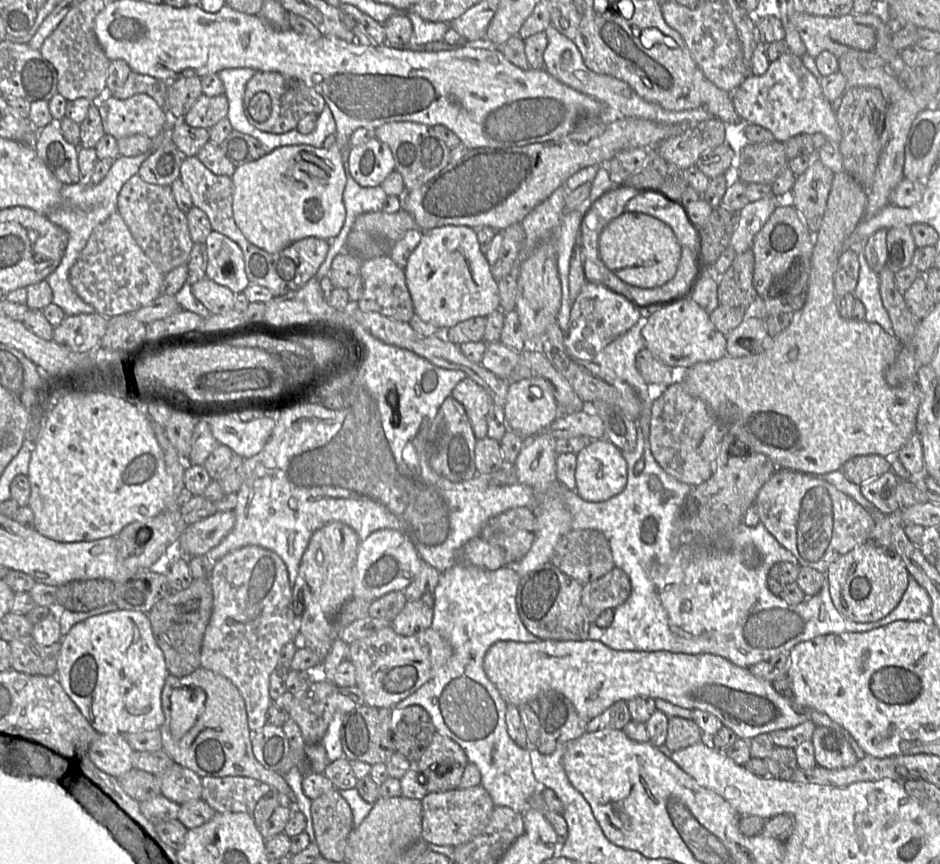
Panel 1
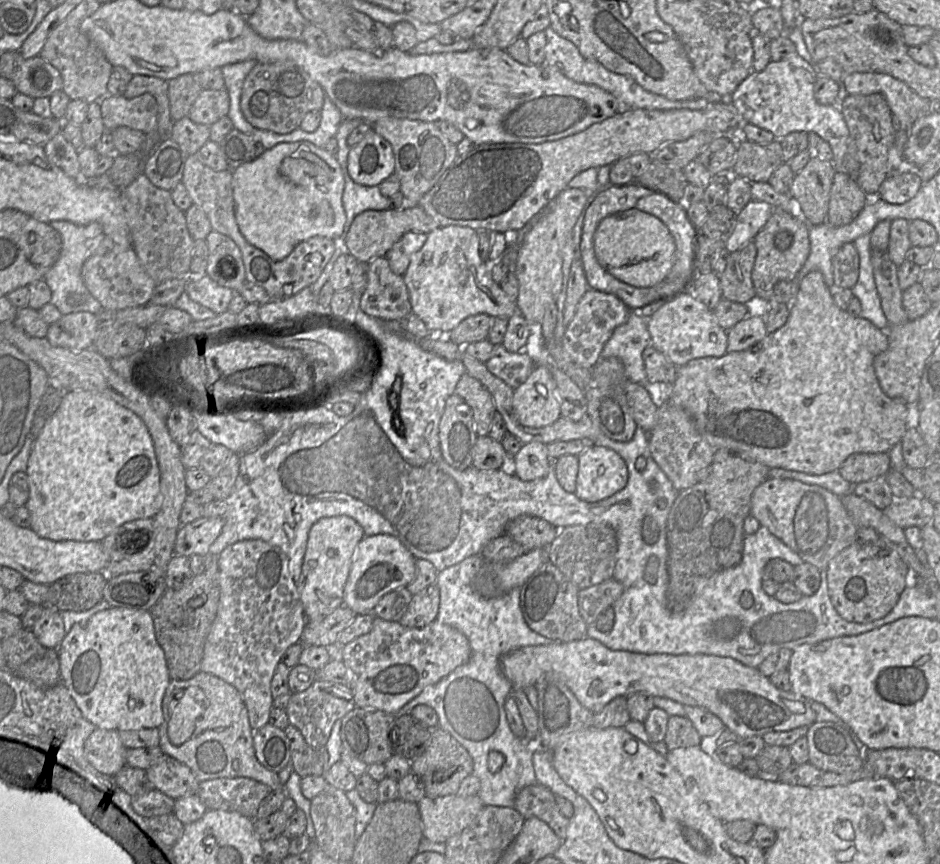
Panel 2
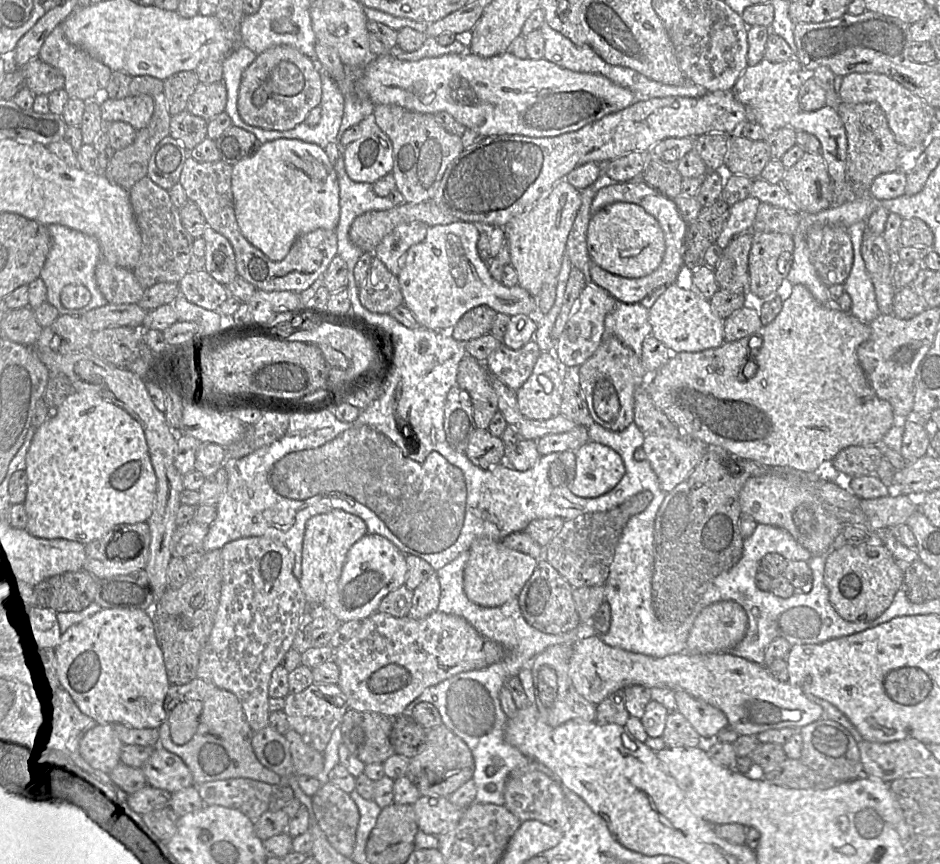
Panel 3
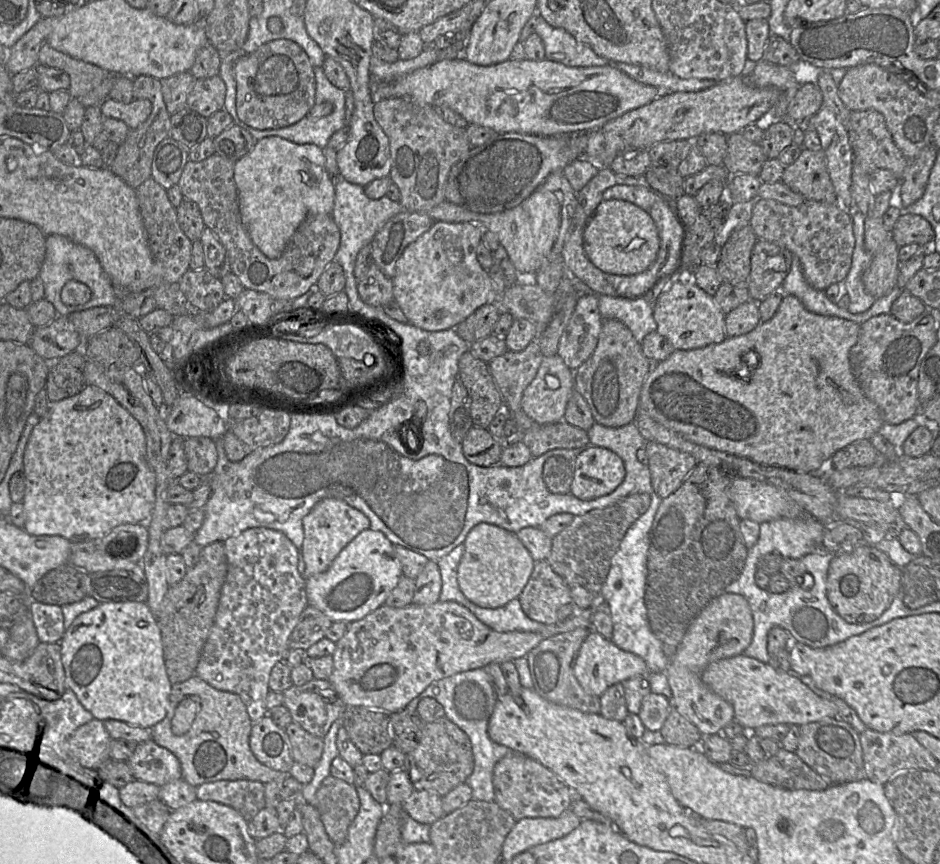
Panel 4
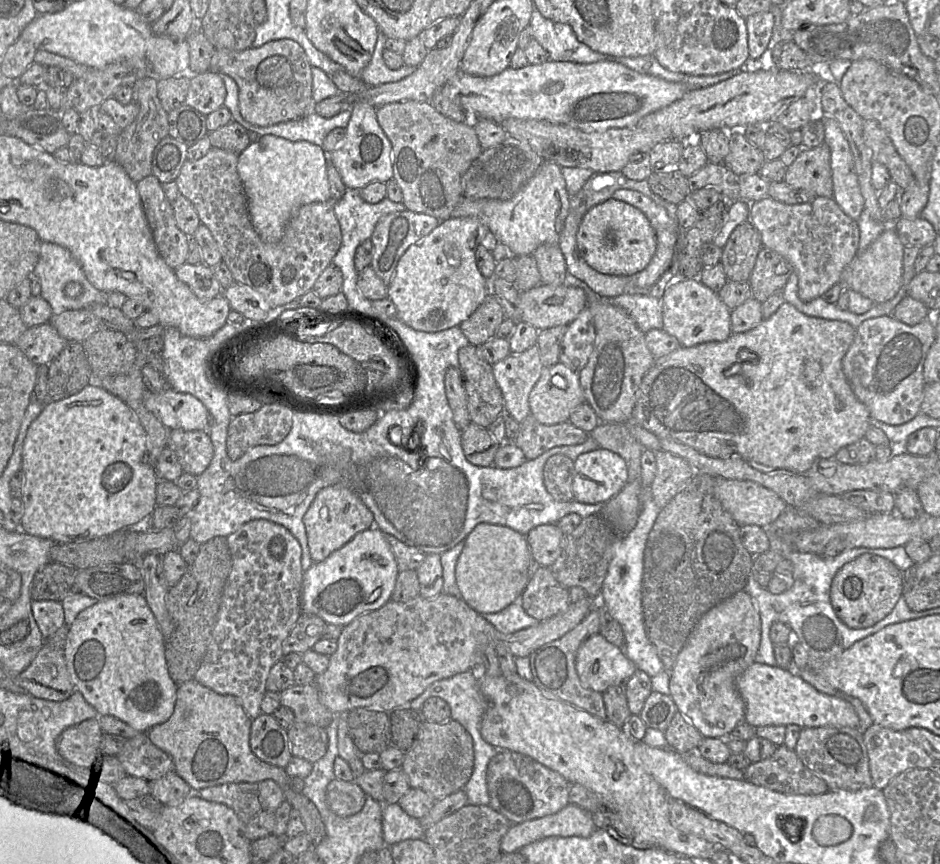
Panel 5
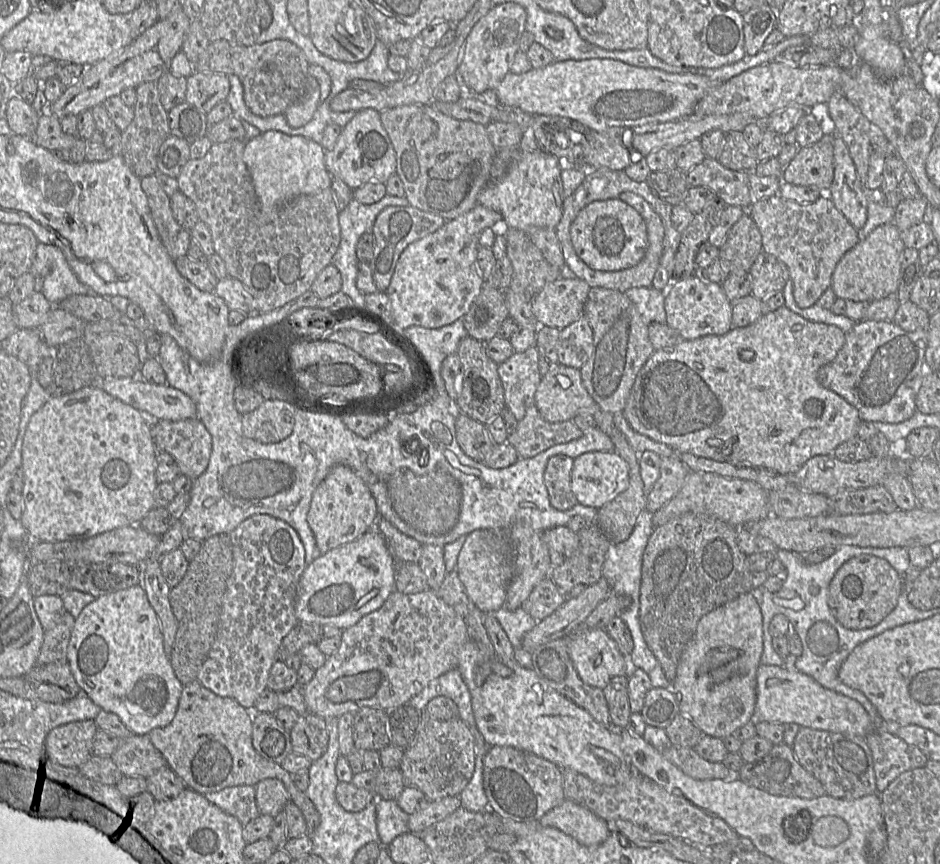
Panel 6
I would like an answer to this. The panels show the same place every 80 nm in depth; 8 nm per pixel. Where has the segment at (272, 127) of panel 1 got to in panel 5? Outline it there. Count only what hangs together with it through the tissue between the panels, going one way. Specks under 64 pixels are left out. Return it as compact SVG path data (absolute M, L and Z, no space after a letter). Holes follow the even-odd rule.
M293 39L271 40L260 47L249 47L241 51L215 49L210 61L210 71L229 75L235 80L239 89L241 116L255 126L267 127L314 113L317 102L312 98L312 65L304 48Z

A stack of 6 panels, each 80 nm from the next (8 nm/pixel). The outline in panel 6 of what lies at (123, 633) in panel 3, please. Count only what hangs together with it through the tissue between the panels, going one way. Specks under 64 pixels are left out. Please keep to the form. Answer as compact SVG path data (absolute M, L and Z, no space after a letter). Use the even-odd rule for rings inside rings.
M141 584L97 597L83 608L79 616L76 618L71 631L67 648L67 662L75 681L81 690L83 690L88 697L101 708L101 710L117 715L122 723L130 730L131 734L148 735L153 729L165 727L174 719L184 685L176 677L169 658L164 651L163 634L159 619L153 607L150 605L147 595Z

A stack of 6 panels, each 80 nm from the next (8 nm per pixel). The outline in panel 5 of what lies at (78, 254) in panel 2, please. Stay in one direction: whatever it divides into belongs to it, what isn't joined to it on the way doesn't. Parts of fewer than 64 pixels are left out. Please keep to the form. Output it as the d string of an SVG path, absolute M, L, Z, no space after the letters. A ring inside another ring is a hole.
M42 242L39 260L32 276L39 280L41 284L40 296L50 304L53 314L67 310L80 310L96 304L107 304L109 307L121 309L127 299L121 292L104 292L92 286L81 265L70 251L52 242Z

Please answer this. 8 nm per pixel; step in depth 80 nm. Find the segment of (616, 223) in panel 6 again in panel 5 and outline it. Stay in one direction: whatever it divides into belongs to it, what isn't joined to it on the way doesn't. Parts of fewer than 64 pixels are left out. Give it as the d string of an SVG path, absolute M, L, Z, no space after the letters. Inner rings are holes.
M613 198L585 213L576 242L581 257L593 269L603 274L624 276L642 271L653 258L657 247L656 233L645 214L629 203Z

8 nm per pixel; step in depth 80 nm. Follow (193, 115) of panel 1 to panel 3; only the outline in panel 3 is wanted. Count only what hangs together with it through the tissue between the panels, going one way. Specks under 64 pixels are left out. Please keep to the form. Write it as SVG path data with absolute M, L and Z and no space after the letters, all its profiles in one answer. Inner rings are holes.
M223 81L204 84L198 83L194 93L188 99L186 110L209 121L225 111L227 90Z

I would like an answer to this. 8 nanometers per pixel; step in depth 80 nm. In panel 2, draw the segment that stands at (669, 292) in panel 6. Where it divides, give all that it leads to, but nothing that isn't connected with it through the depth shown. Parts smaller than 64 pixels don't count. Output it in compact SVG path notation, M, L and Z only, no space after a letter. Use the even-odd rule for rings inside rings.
M683 289L667 295L664 305L647 319L650 342L677 368L704 357L722 357L727 353L727 331L717 322L713 311Z

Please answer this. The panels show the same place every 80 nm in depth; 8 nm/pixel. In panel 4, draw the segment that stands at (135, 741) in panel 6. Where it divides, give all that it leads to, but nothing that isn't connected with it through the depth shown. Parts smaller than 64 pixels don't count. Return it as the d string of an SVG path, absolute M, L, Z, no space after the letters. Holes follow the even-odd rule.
M153 740L138 743L126 762L138 781L161 787L182 779L182 768L178 758Z

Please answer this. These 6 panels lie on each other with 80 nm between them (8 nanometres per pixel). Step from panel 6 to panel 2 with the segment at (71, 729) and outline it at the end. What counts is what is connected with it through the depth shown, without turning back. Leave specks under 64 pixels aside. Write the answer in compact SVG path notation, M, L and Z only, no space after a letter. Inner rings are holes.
M95 729L84 746L85 757L99 772L115 776L126 765L127 749L118 731Z

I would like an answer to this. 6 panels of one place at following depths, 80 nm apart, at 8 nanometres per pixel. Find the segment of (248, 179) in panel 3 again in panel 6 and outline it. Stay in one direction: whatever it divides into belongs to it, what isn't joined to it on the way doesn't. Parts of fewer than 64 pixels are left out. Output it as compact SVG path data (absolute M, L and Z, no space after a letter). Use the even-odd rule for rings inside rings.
M267 131L247 140L243 160L251 175L261 210L266 214L278 214L280 208L293 198L330 188L332 176L325 165L325 154L321 144L312 139L289 136L279 131Z

